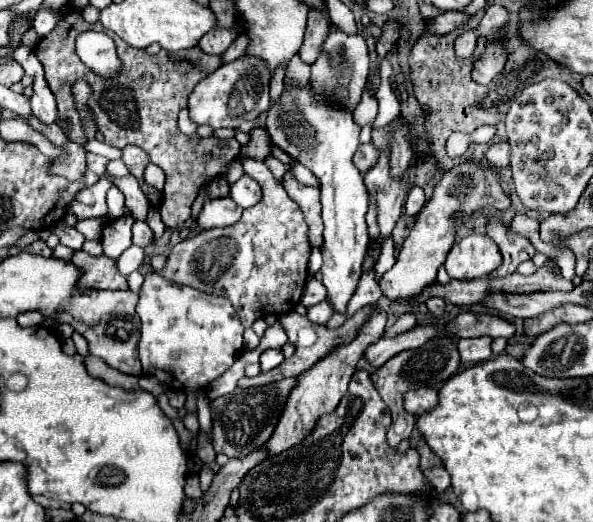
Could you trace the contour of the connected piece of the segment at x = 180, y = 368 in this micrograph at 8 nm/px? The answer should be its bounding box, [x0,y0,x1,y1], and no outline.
[137,274,245,396]

